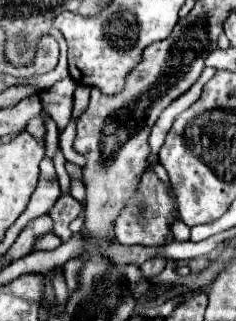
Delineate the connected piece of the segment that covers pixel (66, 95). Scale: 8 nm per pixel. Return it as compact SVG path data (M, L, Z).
M67 76L61 82L53 84L41 94L41 104L43 108L51 114L51 118L57 122L59 128L65 128L69 118L71 118L71 108L73 108L73 92L77 84Z

